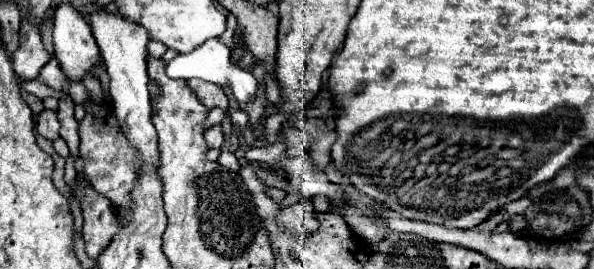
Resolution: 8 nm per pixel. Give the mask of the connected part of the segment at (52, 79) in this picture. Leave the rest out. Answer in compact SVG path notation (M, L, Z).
M52 58L52 60L42 68L38 80L44 82L44 84L48 84L50 88L56 88L56 90L64 90L64 86L66 86L66 76L62 74L56 58Z

